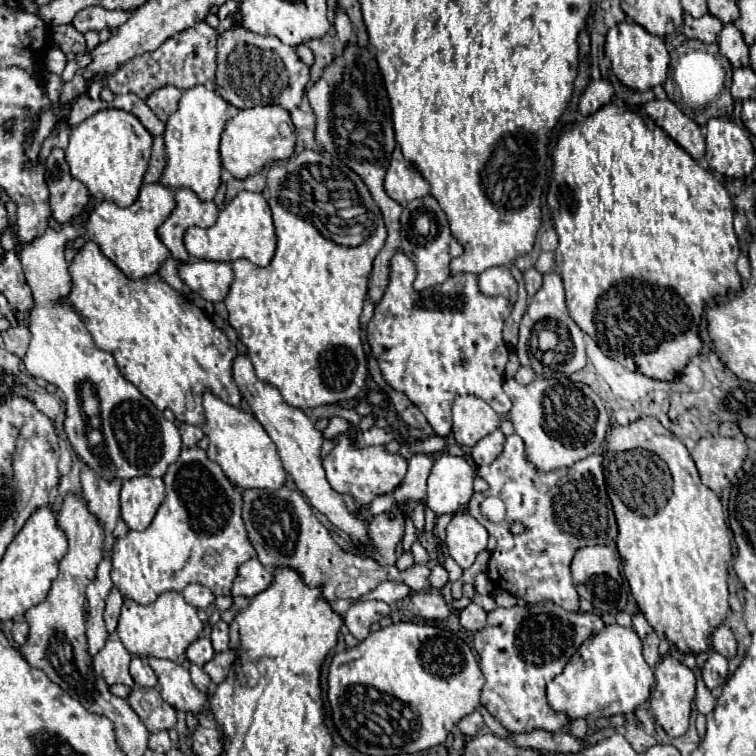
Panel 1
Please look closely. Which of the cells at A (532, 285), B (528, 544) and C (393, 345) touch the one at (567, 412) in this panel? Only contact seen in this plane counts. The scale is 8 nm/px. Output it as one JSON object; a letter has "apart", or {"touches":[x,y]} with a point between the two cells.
{"A":"apart","B":{"touches":[552,470]},"C":{"touches":[507,396]}}

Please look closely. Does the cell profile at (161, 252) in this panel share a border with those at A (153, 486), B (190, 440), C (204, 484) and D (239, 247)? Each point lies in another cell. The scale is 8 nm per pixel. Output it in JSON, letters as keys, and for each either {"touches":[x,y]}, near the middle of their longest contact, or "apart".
{"A":"apart","B":"apart","C":"apart","D":"apart"}

